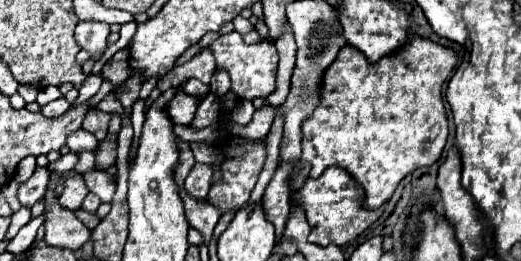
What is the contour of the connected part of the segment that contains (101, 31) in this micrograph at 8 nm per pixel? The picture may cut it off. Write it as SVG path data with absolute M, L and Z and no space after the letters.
M78 22L76 26L76 42L82 50L90 54L90 58L102 54L108 48L110 28L104 22Z

